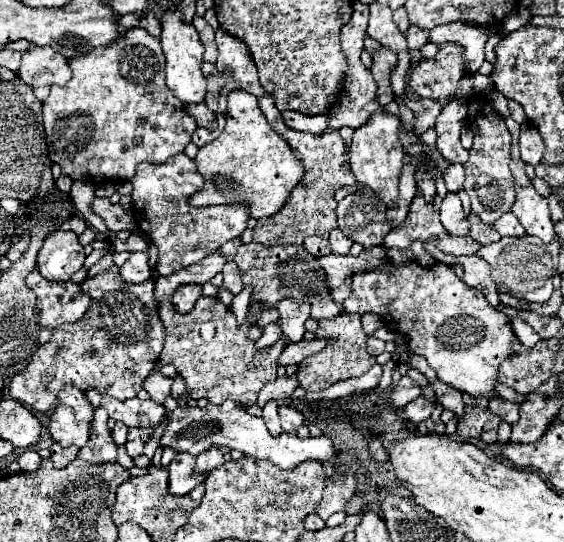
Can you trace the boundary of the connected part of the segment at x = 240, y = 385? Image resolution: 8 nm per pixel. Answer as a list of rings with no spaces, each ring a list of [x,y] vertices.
[[[201,296],[189,314],[179,314],[171,302],[163,302],[163,306],[159,306],[159,318],[167,328],[159,364],[175,366],[191,398],[207,398],[211,404],[221,404],[231,398],[237,404],[251,406],[259,390],[277,378],[277,358],[285,342],[257,350],[253,342],[245,338],[251,324],[245,320],[243,326],[237,326],[233,312],[219,298]]]

